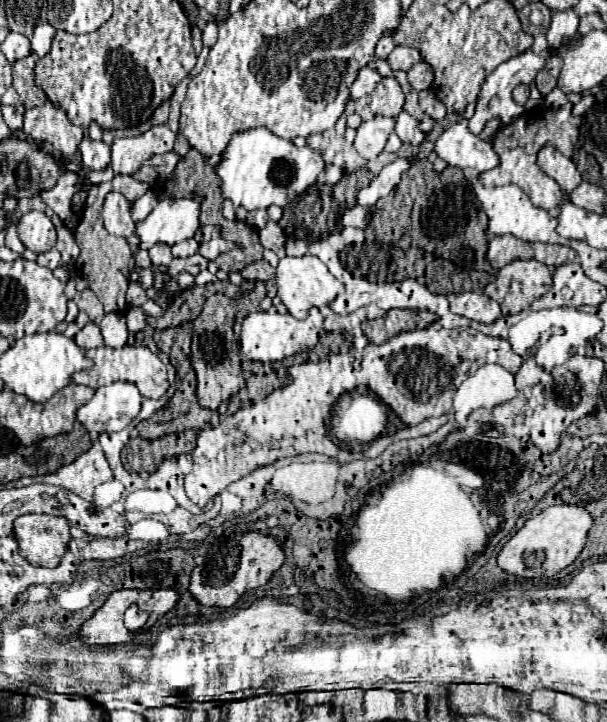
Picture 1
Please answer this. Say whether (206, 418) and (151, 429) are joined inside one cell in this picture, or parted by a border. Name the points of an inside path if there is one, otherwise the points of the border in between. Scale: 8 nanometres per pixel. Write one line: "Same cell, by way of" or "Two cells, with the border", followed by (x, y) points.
Same cell, by way of (178, 421)

